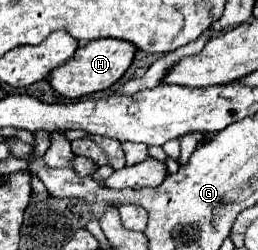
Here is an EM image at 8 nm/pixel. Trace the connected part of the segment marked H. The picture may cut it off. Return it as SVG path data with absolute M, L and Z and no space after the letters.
M95 39L87 45L81 45L73 55L73 59L69 59L69 63L57 67L49 75L49 83L57 93L69 99L79 99L79 97L109 89L131 67L135 53L137 53L137 47L133 47L133 43L127 43L123 39Z

